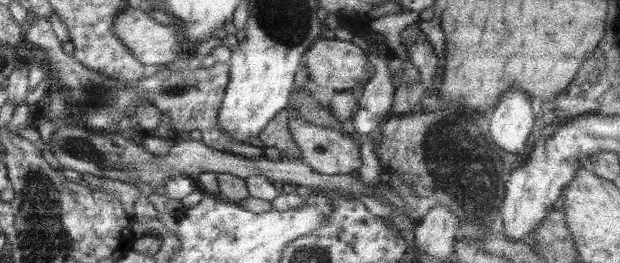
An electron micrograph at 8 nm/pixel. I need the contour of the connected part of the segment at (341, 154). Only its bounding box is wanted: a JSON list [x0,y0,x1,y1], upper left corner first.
[285,102,361,176]

